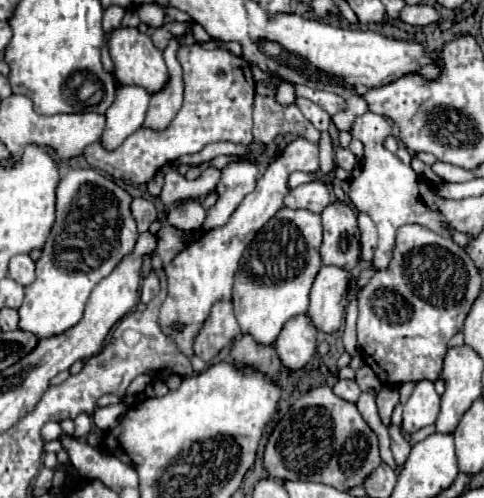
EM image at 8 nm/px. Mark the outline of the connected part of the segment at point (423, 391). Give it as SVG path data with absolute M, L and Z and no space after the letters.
M420 380L404 406L402 428L412 434L422 426L434 424L440 414L440 396L434 390L434 382Z

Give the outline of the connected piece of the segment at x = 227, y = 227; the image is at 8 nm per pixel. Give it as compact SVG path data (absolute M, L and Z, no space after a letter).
M296 138L290 142L282 156L278 156L264 172L262 178L258 178L258 184L254 192L250 192L238 208L232 212L230 220L206 232L198 242L184 248L176 258L164 266L164 274L168 278L168 296L160 308L158 324L166 336L174 340L178 350L186 356L192 356L194 350L194 338L202 330L204 322L210 316L210 310L216 302L230 302L232 300L232 286L234 286L234 274L238 272L242 252L252 242L254 234L284 206L284 196L288 192L286 182L288 176L296 170L302 172L316 172L318 170L318 146L310 144L306 138Z

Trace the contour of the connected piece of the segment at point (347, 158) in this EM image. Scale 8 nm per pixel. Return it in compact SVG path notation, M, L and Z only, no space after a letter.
M338 147L336 150L336 165L346 171L352 172L357 166L356 156L349 150Z

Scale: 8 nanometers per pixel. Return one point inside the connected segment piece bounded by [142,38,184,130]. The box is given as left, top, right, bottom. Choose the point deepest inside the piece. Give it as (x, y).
(163, 106)

